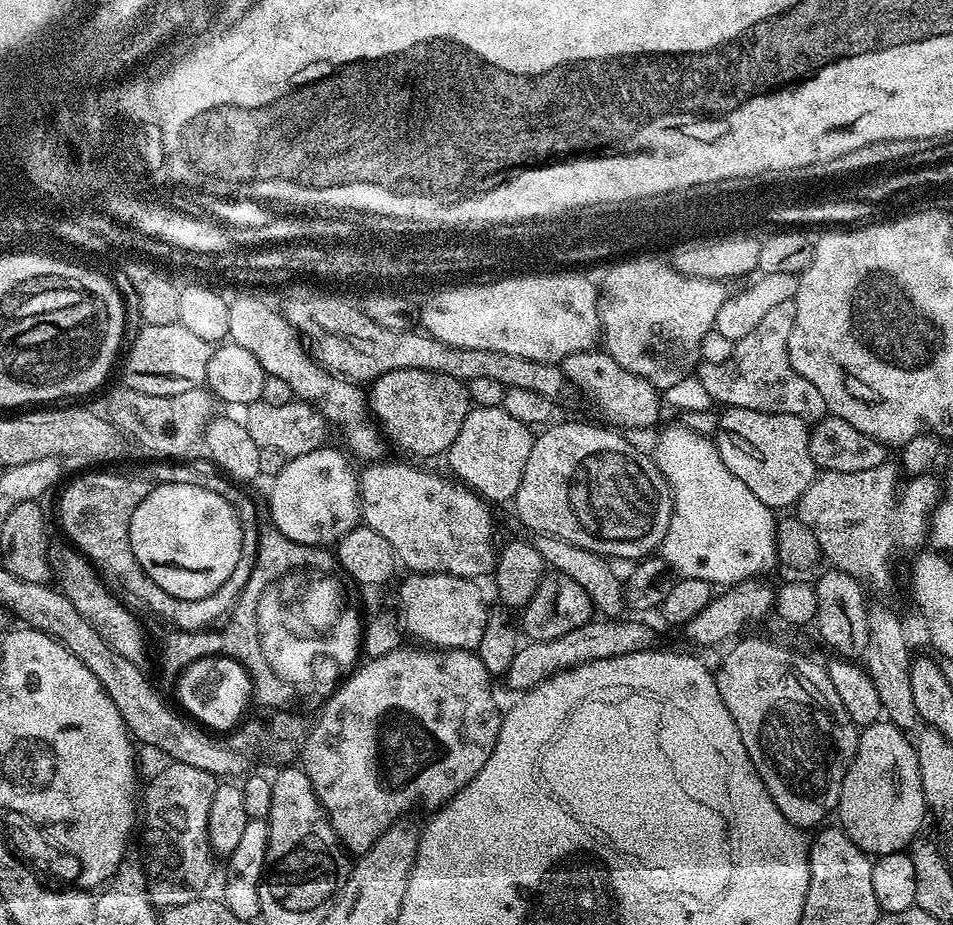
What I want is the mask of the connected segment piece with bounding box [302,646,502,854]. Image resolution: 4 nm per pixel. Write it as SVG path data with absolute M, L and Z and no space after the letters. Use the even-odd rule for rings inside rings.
M399 646L392 653L369 659L364 665L361 663L323 701L324 709L321 710L316 725L311 725L304 743L302 767L314 786L320 805L324 807L327 823L330 828L332 824L336 831L335 839L355 854L370 850L377 838L401 817L399 815L419 800L424 804L436 804L435 806L447 804L476 777L482 766L486 766L486 758L490 758L500 733L502 712L501 709L496 709L496 700L492 697L494 680L486 666L482 666L479 655L462 648L420 651L424 652L414 652L406 646ZM400 710L408 710L410 714L420 716L452 752L446 754L442 764L438 764L432 774L422 774L422 778L416 782L408 772L396 768L394 756L386 756L386 742L392 736L392 716Z

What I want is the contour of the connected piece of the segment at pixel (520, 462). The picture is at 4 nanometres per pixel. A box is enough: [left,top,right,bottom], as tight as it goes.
[446,406,534,501]

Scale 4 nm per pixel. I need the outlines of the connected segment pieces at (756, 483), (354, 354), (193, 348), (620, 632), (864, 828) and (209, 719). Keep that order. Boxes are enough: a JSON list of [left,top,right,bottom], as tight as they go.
[[714,407,818,510],[280,285,581,408],[123,323,213,396],[502,618,653,694],[838,718,925,858],[176,655,254,732]]

